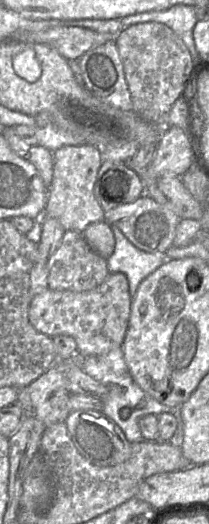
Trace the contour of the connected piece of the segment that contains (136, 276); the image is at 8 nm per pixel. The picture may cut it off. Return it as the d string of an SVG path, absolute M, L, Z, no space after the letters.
M111 226L114 238L114 252L107 259L110 273L126 276L131 297L135 296L139 284L166 260L164 254L148 253L136 248L118 227Z

